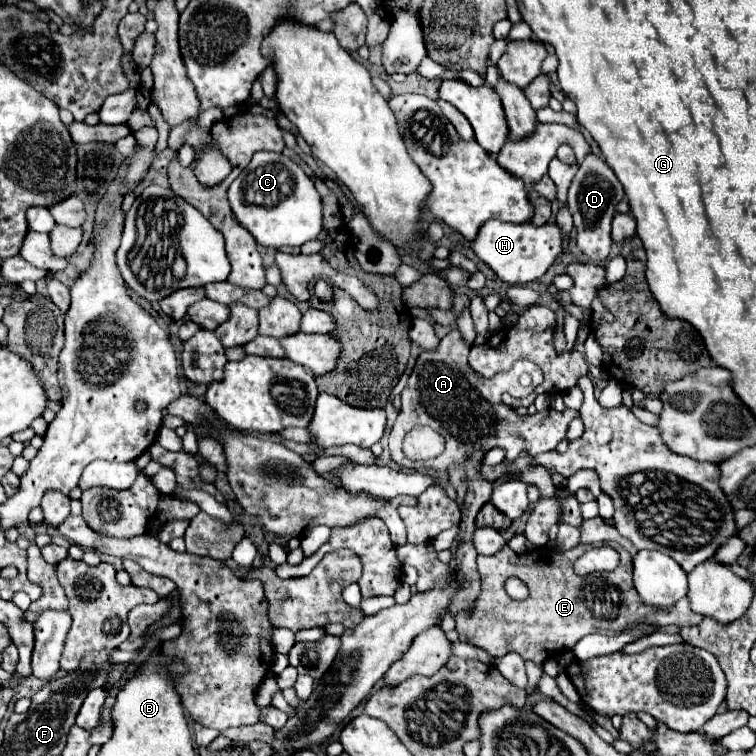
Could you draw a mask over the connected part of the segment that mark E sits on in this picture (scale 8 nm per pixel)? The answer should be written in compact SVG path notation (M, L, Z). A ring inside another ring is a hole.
M606 541L600 545L610 545L620 553L620 565L614 571L606 571L606 573L590 573L590 575L576 575L572 565L574 565L574 549L570 551L554 551L554 549L546 549L546 547L538 547L538 549L530 549L526 553L514 553L508 545L504 545L498 553L494 555L478 555L478 573L482 579L482 591L474 601L474 607L470 607L468 611L460 611L460 615L456 615L456 629L460 635L468 635L470 641L474 645L480 645L482 649L486 649L490 655L494 657L502 657L508 651L516 651L522 655L522 659L532 659L534 663L544 663L548 657L542 657L542 649L544 655L552 655L552 653L564 653L564 651L572 651L574 645L590 633L606 633L606 635L620 635L628 629L634 629L638 625L656 625L656 627L666 627L666 625L678 625L680 629L686 625L698 625L702 621L702 615L694 613L690 609L690 601L688 597L680 599L680 603L676 603L676 607L670 607L668 611L658 609L658 607L648 607L646 603L640 603L640 597L636 595L634 583L632 583L632 557L626 553L626 549L618 543ZM508 577L518 577L522 579L528 589L530 595L526 601L512 601L506 593L504 593L504 581Z

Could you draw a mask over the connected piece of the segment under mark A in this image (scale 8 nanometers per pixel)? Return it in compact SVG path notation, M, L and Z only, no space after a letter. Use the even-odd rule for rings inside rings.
M452 329L434 351L422 351L416 359L414 371L404 387L402 401L404 407L390 431L390 455L404 469L434 469L448 471L452 465L468 465L472 453L486 453L494 447L506 451L506 461L514 461L520 451L528 451L530 455L540 455L546 451L554 451L556 445L566 437L566 429L574 417L578 417L576 409L552 411L536 415L518 415L512 407L504 405L500 399L502 375L494 379L484 379L476 375L468 365L468 351L464 347L462 335L458 329ZM416 425L426 425L438 431L446 439L446 449L438 459L430 461L406 461L402 453L404 435Z

